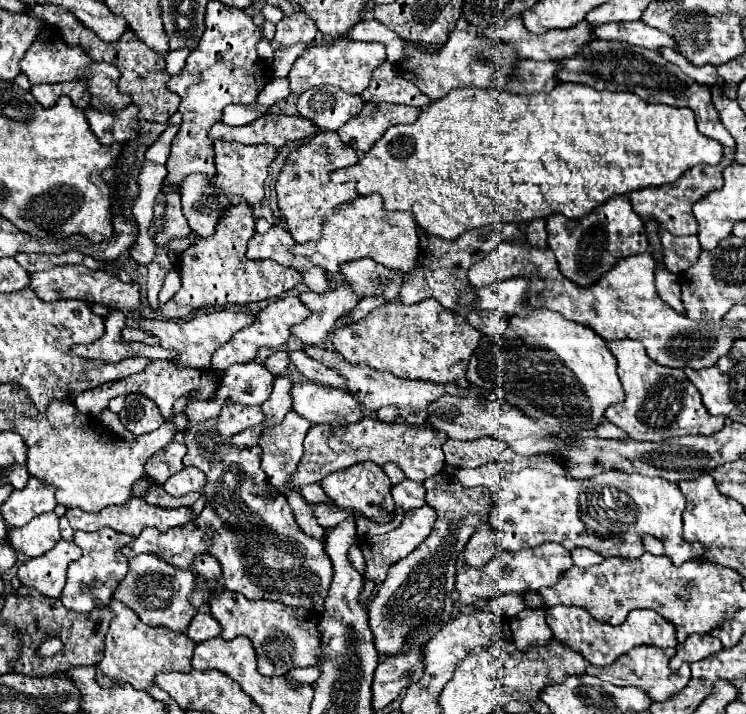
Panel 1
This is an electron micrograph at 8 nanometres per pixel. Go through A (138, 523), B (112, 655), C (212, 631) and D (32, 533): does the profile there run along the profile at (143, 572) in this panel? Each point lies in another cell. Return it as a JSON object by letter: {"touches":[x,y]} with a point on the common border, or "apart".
{"A":"apart","B":{"touches":[142,620]},"C":{"touches":[190,621]},"D":"apart"}

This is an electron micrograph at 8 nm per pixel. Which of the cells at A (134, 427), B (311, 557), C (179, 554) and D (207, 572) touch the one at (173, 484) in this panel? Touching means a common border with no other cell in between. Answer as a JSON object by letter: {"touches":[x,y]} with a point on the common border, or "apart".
{"A":"apart","B":{"touches":[201,471]},"C":"apart","D":"apart"}

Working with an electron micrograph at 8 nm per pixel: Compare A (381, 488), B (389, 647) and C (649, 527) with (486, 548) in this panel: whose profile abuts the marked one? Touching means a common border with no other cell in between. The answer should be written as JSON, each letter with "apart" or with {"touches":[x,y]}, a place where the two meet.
{"A":"apart","B":{"touches":[473,534]},"C":{"touches":[496,537]}}

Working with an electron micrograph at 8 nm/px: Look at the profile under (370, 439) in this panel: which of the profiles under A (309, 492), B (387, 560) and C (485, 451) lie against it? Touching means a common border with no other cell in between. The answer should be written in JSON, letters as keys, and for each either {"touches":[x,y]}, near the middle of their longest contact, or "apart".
{"A":{"touches":[308,484]},"B":"apart","C":{"touches":[443,452]}}

